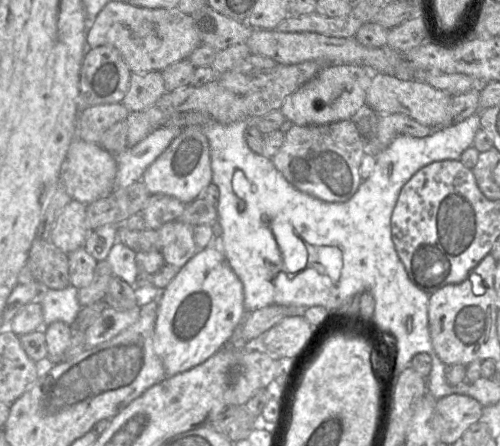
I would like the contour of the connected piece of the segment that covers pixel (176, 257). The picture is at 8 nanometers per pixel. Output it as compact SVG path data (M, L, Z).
M180 220L162 225L158 230L160 252L165 264L181 269L198 250L193 237L193 227Z

